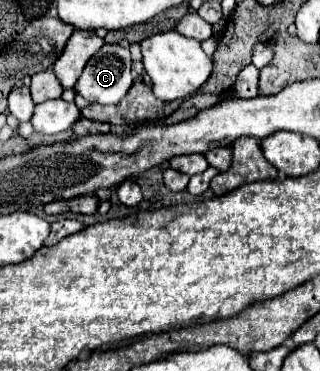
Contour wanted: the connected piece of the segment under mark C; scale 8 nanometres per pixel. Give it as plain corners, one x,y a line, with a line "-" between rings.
104,45
90,57
74,89
90,103
112,105
122,101
132,83
130,51
120,45

